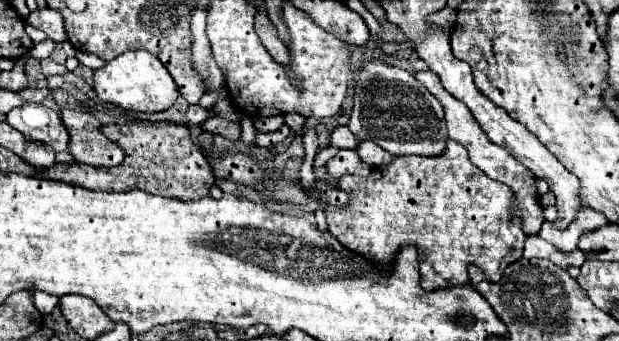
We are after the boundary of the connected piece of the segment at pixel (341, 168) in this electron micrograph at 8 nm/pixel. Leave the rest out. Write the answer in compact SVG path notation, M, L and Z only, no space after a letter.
M340 150L332 160L328 160L326 168L334 180L340 180L344 174L370 176L370 172L372 172L372 166L362 162L356 150Z

